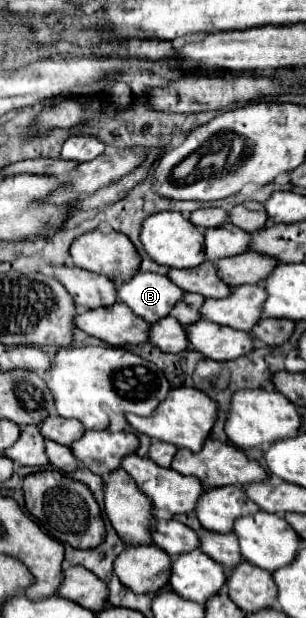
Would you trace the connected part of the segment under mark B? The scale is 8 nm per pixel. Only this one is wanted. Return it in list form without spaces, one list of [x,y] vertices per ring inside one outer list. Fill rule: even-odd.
[[[143,271],[117,285],[117,299],[147,323],[155,323],[169,315],[171,305],[175,305],[183,293],[185,291],[169,281],[169,277]]]

